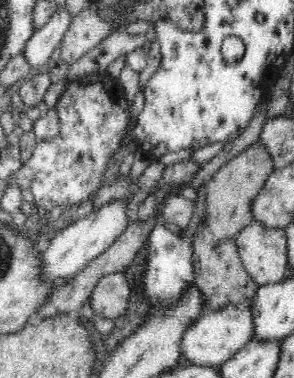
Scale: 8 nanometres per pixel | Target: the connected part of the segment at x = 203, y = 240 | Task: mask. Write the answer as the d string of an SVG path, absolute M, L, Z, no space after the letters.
M203 221L193 239L194 283L204 299L204 307L212 311L244 304L253 306L254 298L260 285L255 283L250 273L243 267L238 249L233 238L225 239L221 244L214 245L208 239Z

